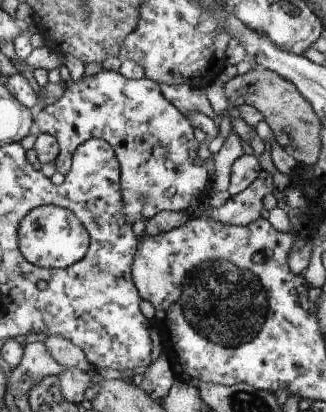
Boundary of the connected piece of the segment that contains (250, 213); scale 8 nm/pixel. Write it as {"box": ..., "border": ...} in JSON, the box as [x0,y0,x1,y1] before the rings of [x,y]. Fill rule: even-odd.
{"box":[199,169,276,226],"border":[[[262,169],[257,178],[239,194],[230,196],[220,207],[210,207],[199,212],[224,225],[247,226],[261,217],[264,198],[276,190],[276,175]]]}

